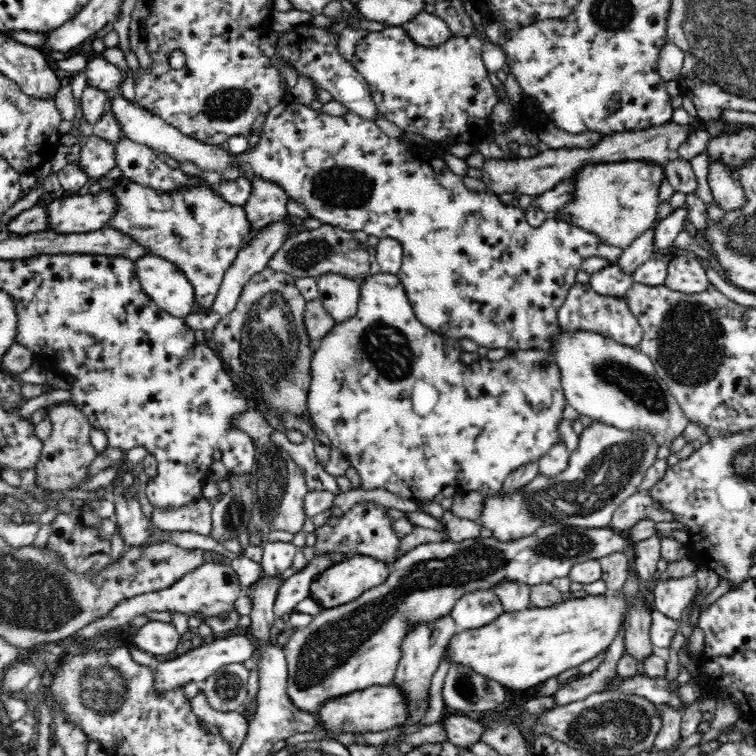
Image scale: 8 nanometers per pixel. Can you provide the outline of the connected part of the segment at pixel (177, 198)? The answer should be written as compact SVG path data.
M190 176L196 177L196 184L188 184L188 186L184 186L182 190L178 190L178 192L158 192L153 188L138 184L133 180L122 178L117 182L111 183L110 191L116 195L117 202L119 203L119 210L117 214L113 217L113 220L109 222L106 228L114 228L115 230L120 230L124 232L127 236L134 238L137 242L144 246L147 250L149 250L150 254L158 255L164 258L167 258L169 262L172 262L181 272L184 272L191 284L194 287L194 291L196 291L196 302L199 306L199 309L206 309L214 304L214 298L216 298L216 294L218 294L218 290L223 282L223 277L225 273L231 268L231 265L236 261L237 254L240 253L242 248L242 241L246 236L248 236L251 232L250 221L247 218L247 212L245 212L245 208L240 206L232 206L232 204L226 203L222 197L218 196L208 185L208 183L203 180L200 176Z

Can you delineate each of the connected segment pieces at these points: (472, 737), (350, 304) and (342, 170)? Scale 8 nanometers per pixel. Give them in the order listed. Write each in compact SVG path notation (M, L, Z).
M459 712L445 714L442 725L450 743L467 749L481 741L482 735L487 730L485 724L476 720L474 715Z
M324 274L317 278L318 299L322 301L332 320L344 322L357 313L360 288L365 283L366 279L353 280L340 274Z
M121 93L110 99L112 102L112 111L114 112L121 132L124 136L136 142L150 147L158 154L168 154L178 162L192 161L196 166L204 170L212 170L212 172L221 173L222 170L229 166L235 165L240 171L240 176L246 178L262 177L264 180L276 182L280 185L290 199L303 203L308 209L311 217L321 222L321 225L330 225L342 228L346 231L352 231L361 237L375 236L378 239L392 238L401 243L403 247L403 262L400 273L397 275L406 289L406 295L412 303L415 317L424 325L428 326L434 334L454 339L471 339L479 345L487 349L503 348L508 352L522 350L538 350L551 351L552 340L560 334L562 328L557 321L557 312L564 304L568 290L576 284L576 274L582 270L583 262L588 257L605 258L610 263L618 263L623 250L616 246L609 246L592 232L587 232L582 228L570 225L562 220L556 220L549 217L540 227L532 227L525 218L525 212L520 208L507 205L499 200L499 196L490 192L476 192L468 189L462 181L462 176L456 175L446 165L443 158L433 153L420 154L420 152L412 152L412 148L403 143L400 139L387 136L374 123L374 120L368 120L360 117L360 115L348 111L344 116L332 116L326 114L322 110L315 110L309 105L296 103L293 99L285 99L273 106L265 114L265 122L262 127L259 143L252 149L245 150L239 154L232 154L221 145L210 146L200 142L199 140L190 138L182 134L176 127L170 126L164 122L158 115L152 114L147 108L142 108L137 102L129 101Z

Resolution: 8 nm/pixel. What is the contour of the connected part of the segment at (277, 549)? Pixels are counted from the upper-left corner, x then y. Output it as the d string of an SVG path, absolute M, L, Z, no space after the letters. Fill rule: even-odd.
M266 542L263 545L263 555L260 561L262 577L281 575L286 568L293 564L293 558L298 547L292 542Z

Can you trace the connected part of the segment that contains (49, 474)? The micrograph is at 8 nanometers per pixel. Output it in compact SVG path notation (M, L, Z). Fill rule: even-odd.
M54 404L46 409L46 413L52 425L52 432L44 440L39 461L35 464L38 483L32 488L38 487L47 492L77 489L75 486L88 481L88 467L99 454L90 443L90 430L93 426L76 405Z

